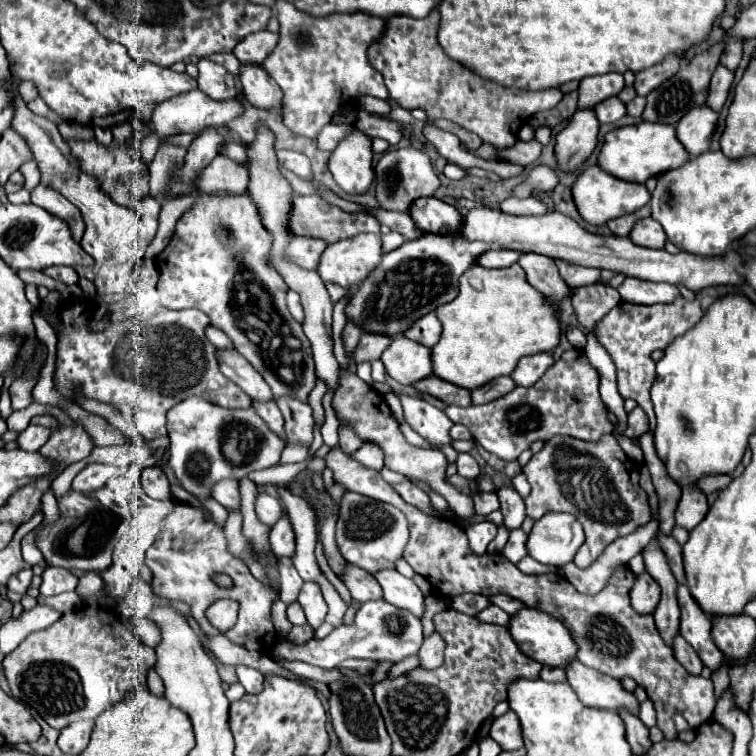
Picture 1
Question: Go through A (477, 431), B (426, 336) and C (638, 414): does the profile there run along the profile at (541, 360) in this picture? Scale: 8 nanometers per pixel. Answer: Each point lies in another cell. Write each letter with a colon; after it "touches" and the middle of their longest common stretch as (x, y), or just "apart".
A: touches (538, 379)
B: apart
C: apart

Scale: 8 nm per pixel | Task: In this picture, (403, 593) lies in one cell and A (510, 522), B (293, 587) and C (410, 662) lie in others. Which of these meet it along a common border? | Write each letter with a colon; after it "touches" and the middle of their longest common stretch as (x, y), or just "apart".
A: apart
B: apart
C: apart

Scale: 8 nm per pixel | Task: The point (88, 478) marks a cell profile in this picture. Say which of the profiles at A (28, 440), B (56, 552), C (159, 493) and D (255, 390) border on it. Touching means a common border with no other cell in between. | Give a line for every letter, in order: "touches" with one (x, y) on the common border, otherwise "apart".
A: apart
B: touches (87, 494)
C: apart
D: apart

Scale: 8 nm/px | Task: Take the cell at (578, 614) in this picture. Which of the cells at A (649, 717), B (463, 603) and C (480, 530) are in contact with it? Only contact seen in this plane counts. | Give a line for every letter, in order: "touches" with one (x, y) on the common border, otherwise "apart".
A: touches (655, 710)
B: touches (469, 592)
C: touches (469, 546)

